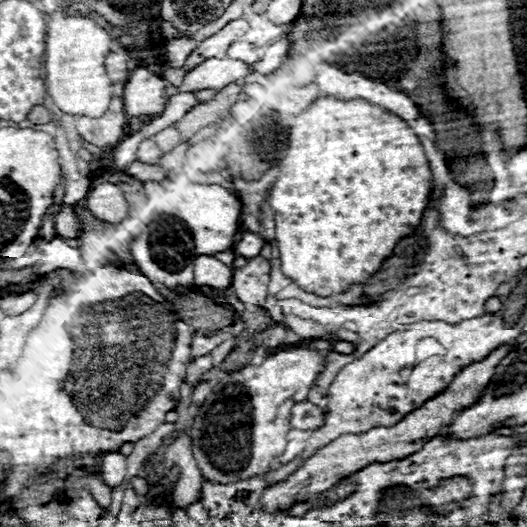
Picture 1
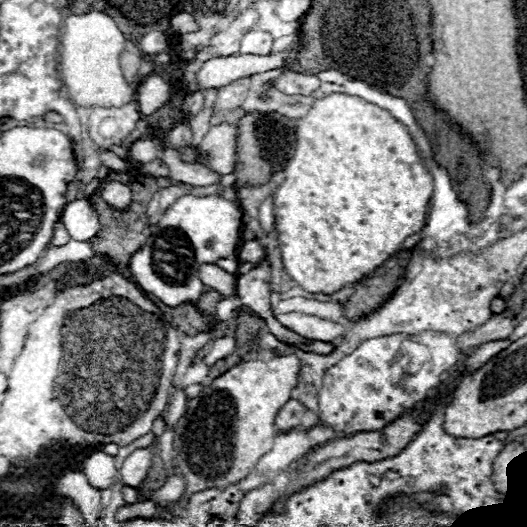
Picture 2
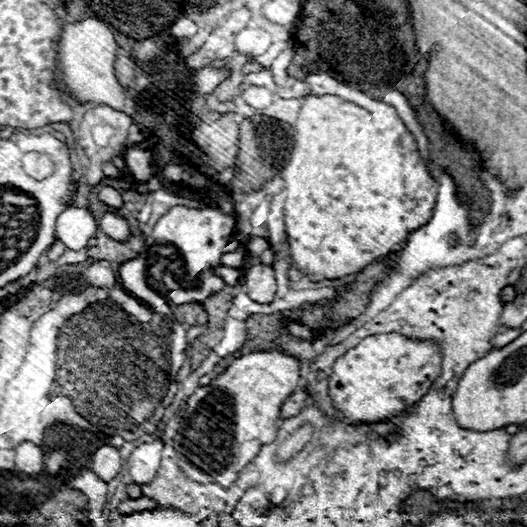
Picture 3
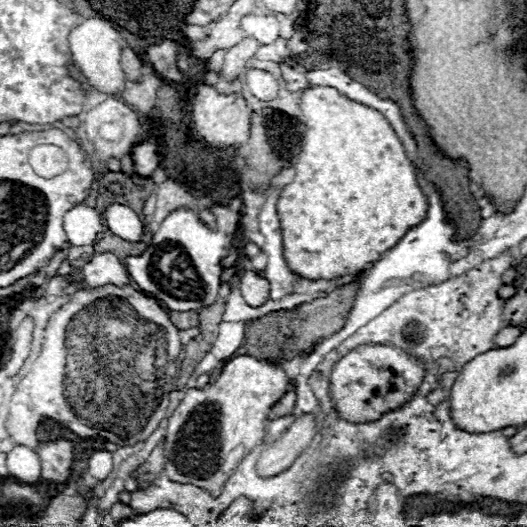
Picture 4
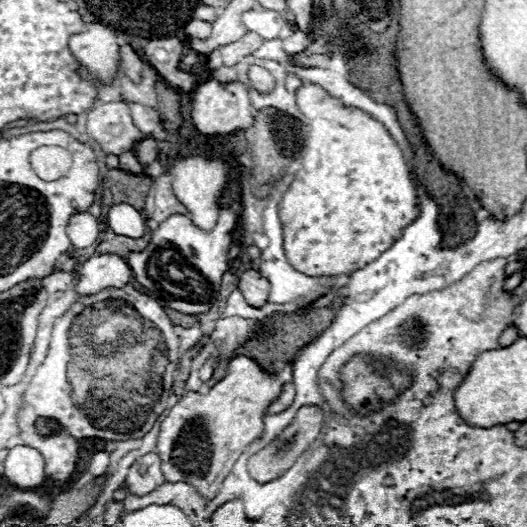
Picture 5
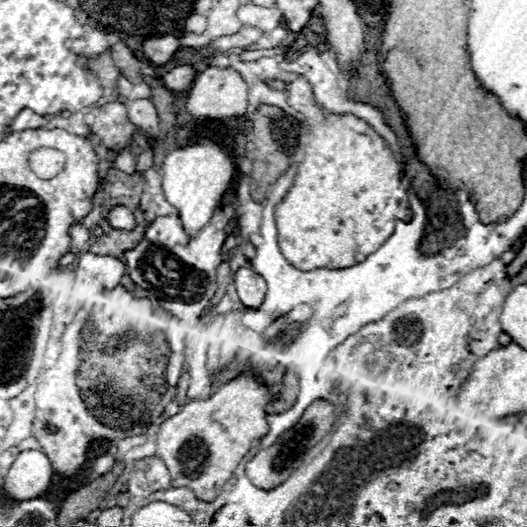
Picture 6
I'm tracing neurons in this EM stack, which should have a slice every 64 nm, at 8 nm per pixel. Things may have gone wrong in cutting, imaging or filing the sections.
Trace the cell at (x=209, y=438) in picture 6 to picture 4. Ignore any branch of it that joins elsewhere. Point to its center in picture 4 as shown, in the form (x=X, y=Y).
(x=205, y=437)

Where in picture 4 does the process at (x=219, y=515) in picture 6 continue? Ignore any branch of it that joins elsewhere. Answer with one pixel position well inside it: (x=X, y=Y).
(x=237, y=523)

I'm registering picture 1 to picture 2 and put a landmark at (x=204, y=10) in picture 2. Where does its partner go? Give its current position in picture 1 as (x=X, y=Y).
(x=191, y=13)

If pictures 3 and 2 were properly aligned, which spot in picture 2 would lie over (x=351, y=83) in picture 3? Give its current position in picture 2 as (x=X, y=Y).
(x=357, y=77)

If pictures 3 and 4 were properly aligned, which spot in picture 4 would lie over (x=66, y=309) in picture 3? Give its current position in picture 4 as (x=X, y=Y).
(x=72, y=303)

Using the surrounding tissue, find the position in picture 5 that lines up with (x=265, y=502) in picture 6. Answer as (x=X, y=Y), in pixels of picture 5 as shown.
(x=260, y=500)

